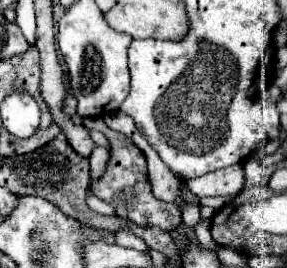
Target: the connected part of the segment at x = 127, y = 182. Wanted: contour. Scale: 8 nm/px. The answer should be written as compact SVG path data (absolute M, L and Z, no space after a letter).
M83 118L83 126L89 130L99 130L107 136L107 140L111 142L111 160L107 164L107 170L103 174L103 178L99 182L93 182L91 192L101 198L103 202L111 204L117 212L117 216L131 220L139 226L159 226L167 232L175 230L181 224L181 206L177 204L167 204L161 202L153 196L151 192L151 184L147 182L147 174L143 174L143 170L147 170L147 162L143 152L121 132L111 130L103 118Z

